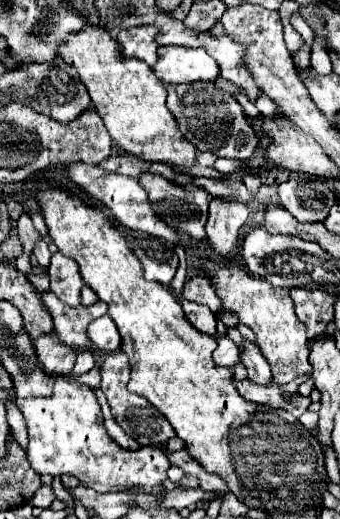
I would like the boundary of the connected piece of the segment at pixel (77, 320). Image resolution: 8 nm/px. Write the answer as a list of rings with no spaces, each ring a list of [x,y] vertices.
[[[39,292],[41,300],[53,318],[55,334],[69,346],[75,346],[77,350],[95,352],[93,344],[89,342],[87,327],[91,320],[107,314],[107,306],[103,302],[97,302],[93,306],[71,307],[62,303],[52,292]]]

